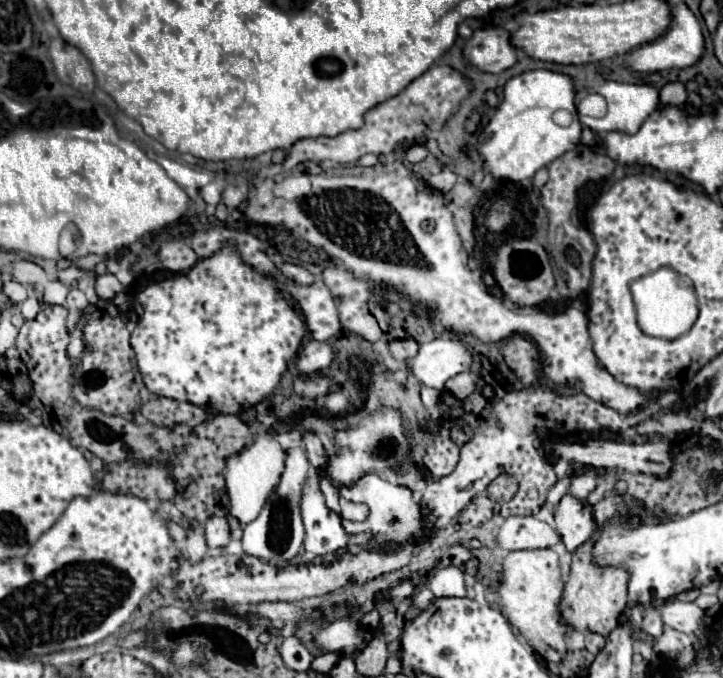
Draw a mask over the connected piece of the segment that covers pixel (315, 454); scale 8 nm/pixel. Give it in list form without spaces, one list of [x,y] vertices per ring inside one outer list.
[[[304,432],[302,434],[302,440],[304,440],[304,448],[306,448],[306,454],[308,454],[310,464],[322,476],[322,482],[320,482],[320,488],[322,488],[322,484],[326,484],[326,478],[324,478],[324,472],[322,472],[322,468],[326,464],[326,448],[324,448],[322,440],[318,438],[318,434],[314,434],[314,432]]]

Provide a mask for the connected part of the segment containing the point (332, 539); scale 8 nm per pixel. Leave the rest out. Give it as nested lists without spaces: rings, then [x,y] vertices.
[[[312,472],[304,484],[300,508],[304,508],[306,552],[324,556],[326,548],[344,548],[350,540],[350,534],[344,530],[342,518],[326,506],[326,500],[318,488],[318,482],[320,482],[318,474]]]

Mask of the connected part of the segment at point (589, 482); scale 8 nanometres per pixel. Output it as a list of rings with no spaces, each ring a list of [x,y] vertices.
[[[580,474],[572,480],[572,486],[568,490],[570,496],[574,496],[576,500],[586,500],[586,496],[596,488],[596,476],[594,474]]]

